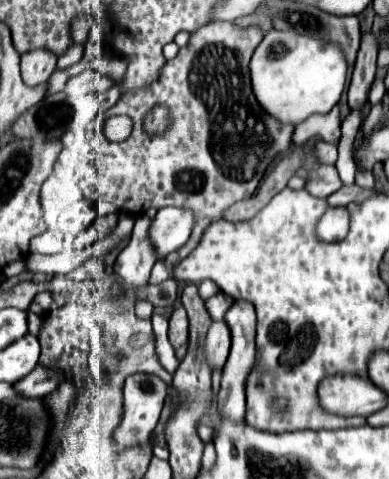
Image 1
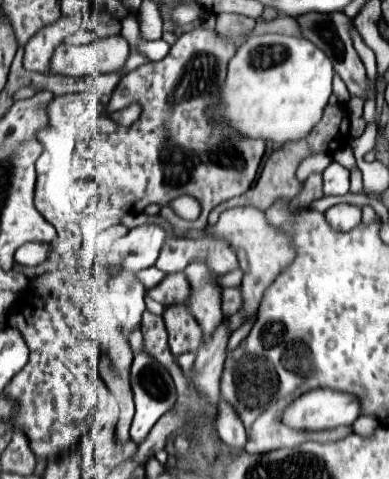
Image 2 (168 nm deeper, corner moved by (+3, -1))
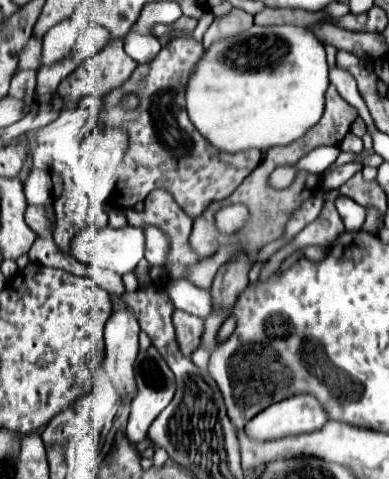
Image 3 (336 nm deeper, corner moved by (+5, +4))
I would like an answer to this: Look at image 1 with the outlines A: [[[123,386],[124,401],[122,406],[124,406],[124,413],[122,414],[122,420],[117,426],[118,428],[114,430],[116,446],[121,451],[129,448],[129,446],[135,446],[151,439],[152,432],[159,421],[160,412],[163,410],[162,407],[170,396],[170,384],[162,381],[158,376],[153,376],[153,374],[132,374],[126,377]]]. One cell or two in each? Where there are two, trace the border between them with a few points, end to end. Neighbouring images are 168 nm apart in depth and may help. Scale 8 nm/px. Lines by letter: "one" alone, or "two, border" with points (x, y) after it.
A: one

